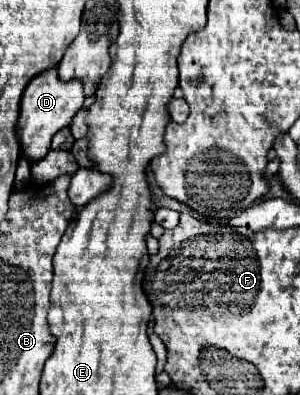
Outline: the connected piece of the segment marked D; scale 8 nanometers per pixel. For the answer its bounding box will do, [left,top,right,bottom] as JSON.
[17,69,85,161]

